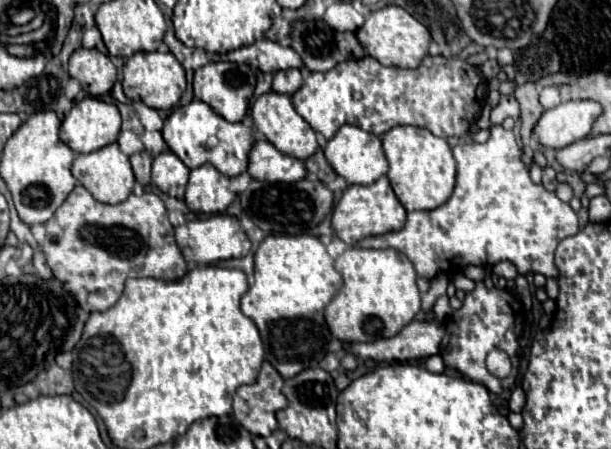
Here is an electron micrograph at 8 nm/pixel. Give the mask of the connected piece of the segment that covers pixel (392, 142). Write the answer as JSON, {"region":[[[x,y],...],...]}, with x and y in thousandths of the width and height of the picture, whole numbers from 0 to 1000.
{"region":[[[643,283],[627,301],[627,336],[637,363],[633,394],[666,470],[702,470],[725,457],[745,416],[745,354],[728,310],[689,283]]]}

